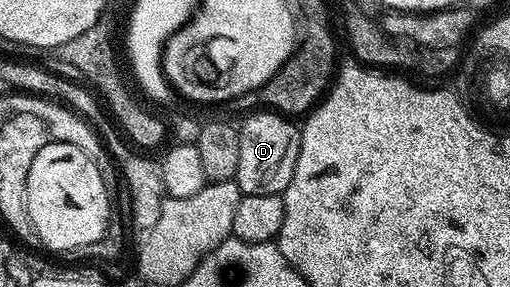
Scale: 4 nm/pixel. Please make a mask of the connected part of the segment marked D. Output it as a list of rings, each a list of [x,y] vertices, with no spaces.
[[[270,110],[256,111],[244,120],[247,121],[238,125],[241,159],[237,161],[234,181],[244,196],[278,196],[289,186],[289,178],[293,178],[293,166],[297,166],[300,125],[294,119]]]

